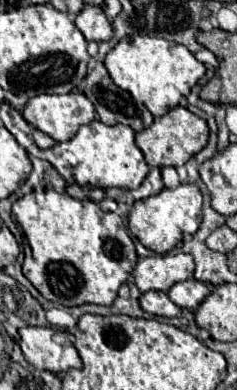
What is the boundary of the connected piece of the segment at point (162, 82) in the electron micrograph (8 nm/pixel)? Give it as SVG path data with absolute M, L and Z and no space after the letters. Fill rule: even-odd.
M126 36L104 58L106 70L116 86L130 92L136 104L142 103L152 116L164 116L176 108L178 102L190 94L192 86L204 76L206 68L194 58L194 54L176 42L168 42L158 36Z

